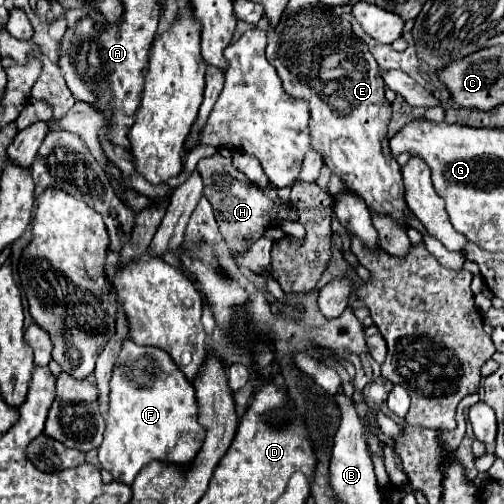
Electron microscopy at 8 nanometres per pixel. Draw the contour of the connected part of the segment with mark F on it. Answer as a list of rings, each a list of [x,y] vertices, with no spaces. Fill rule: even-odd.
[[[125,339],[109,387],[107,427],[99,447],[99,461],[115,481],[131,485],[137,473],[151,461],[191,467],[205,439],[205,429],[197,421],[199,407],[193,385],[181,375],[169,353],[157,347],[139,347]]]

